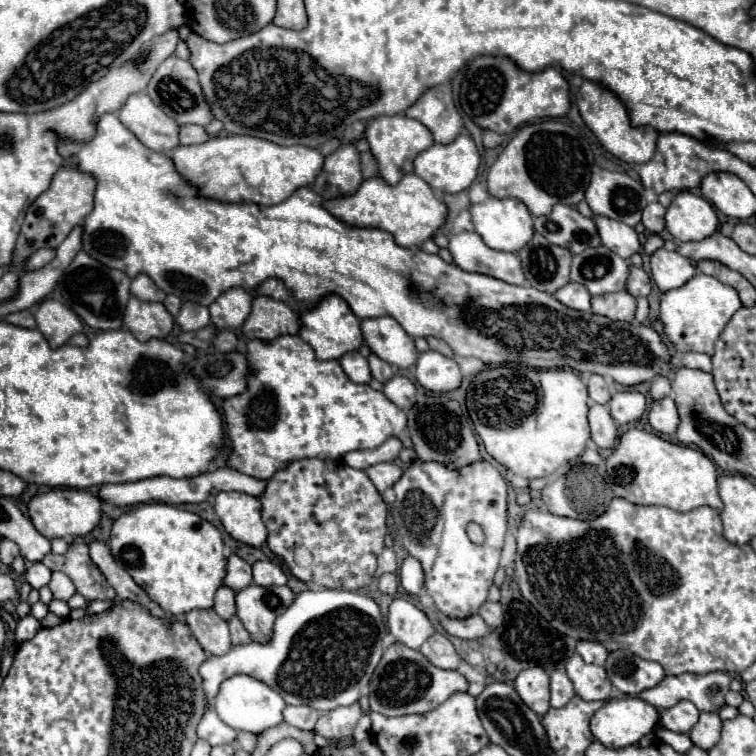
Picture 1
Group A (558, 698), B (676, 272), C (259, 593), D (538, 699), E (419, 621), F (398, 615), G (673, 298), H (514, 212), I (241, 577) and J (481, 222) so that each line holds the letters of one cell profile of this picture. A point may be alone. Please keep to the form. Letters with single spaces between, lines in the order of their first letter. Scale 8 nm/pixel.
A
B
C
D
E F
G
H J
I

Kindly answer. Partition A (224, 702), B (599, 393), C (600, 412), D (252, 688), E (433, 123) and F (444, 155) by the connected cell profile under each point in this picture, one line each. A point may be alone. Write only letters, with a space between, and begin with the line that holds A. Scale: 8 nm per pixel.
A D
B
C
E
F

